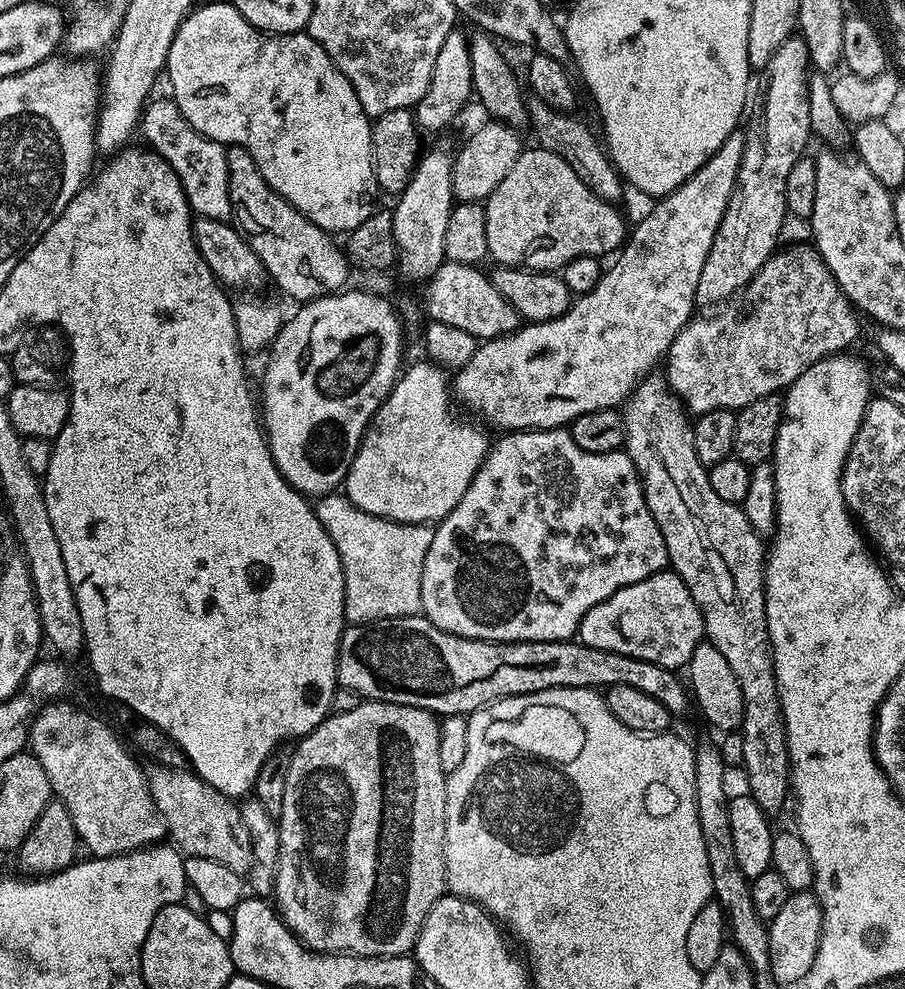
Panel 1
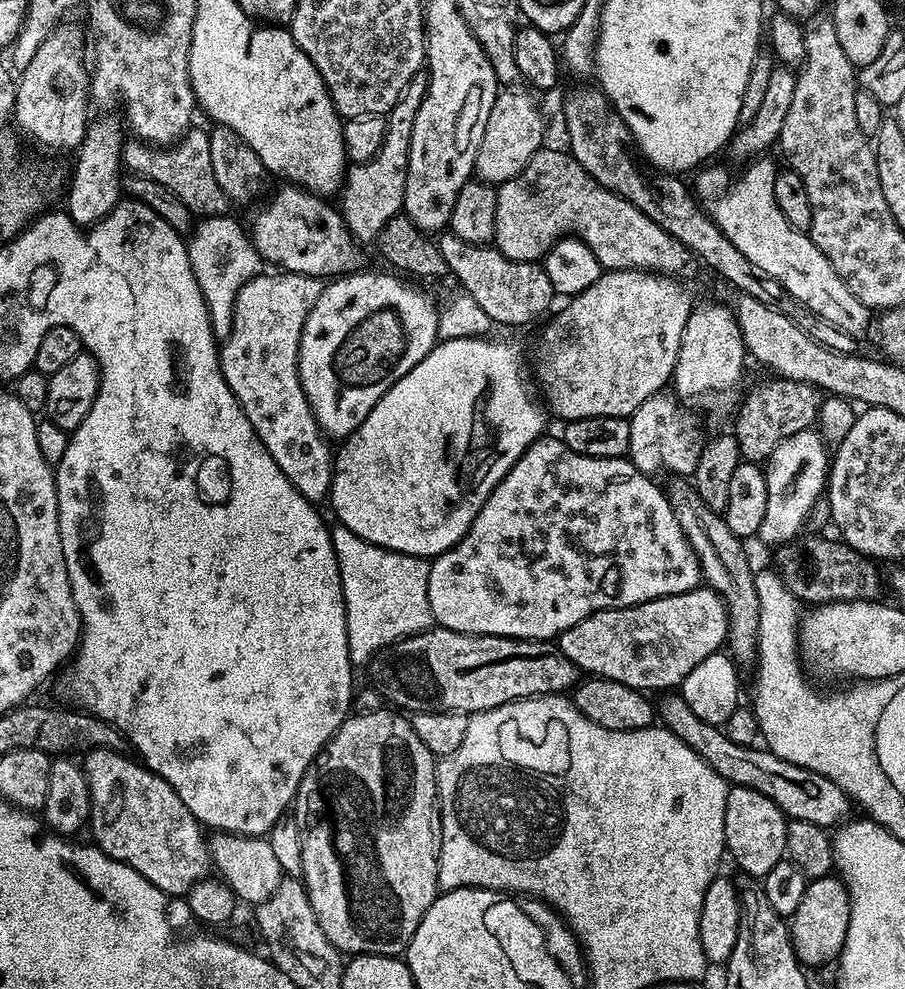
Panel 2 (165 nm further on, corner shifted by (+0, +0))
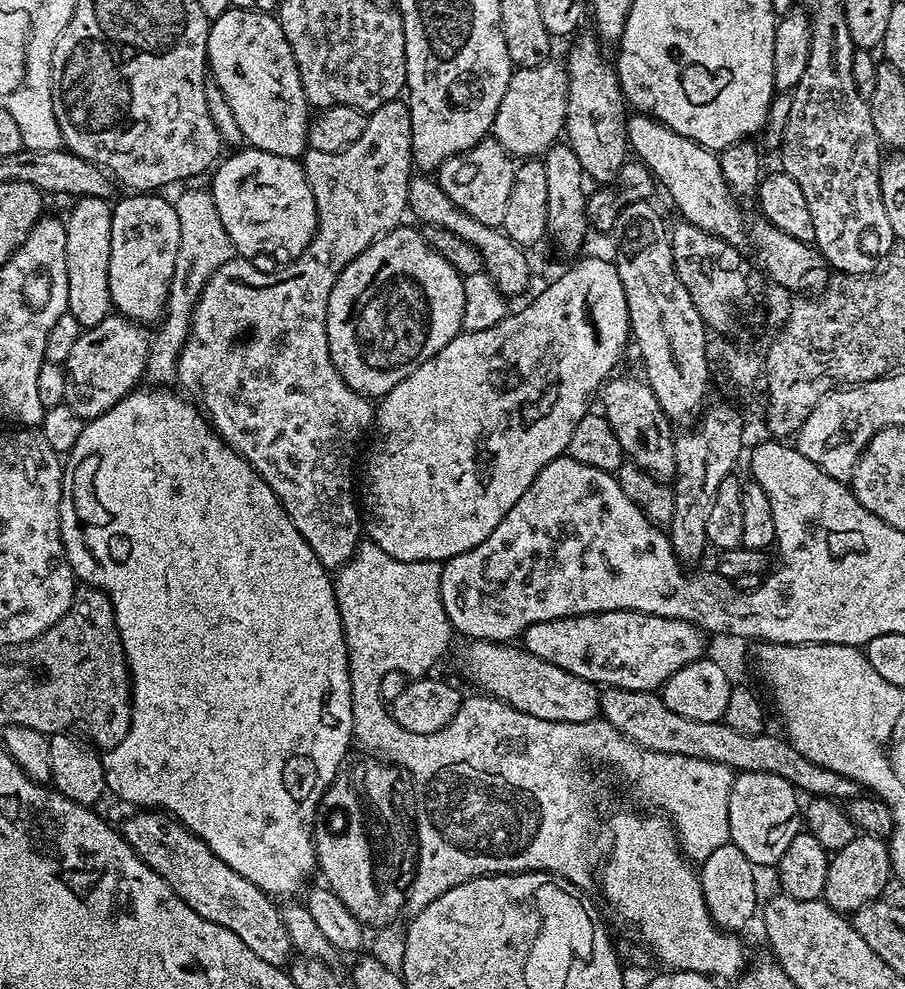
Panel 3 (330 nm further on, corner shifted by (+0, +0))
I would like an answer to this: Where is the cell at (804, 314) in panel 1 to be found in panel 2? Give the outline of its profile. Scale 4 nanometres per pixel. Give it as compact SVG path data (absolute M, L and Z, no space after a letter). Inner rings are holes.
M661 390L655 392L638 410L634 410L628 420L630 426L630 446L628 456L632 465L647 476L655 477L656 472L673 472L676 478L691 477L700 457L701 441L696 441L696 428L675 395Z

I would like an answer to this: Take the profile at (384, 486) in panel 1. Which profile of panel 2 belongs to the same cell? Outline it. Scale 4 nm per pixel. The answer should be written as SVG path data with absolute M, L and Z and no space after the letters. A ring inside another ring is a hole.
M475 336L474 338L454 338L437 342L428 351L426 358L422 358L422 362L418 362L418 366L414 366L414 370L402 374L402 378L398 378L398 382L394 382L394 386L390 386L390 390L386 390L386 394L382 394L382 398L374 406L374 410L370 410L370 414L366 414L362 426L358 426L358 430L354 430L341 443L344 445L338 448L335 453L332 466L330 505L332 504L337 518L340 519L337 521L343 527L354 530L354 534L358 534L358 538L362 538L374 546L382 546L386 550L394 550L411 556L425 558L441 556L446 550L450 550L454 545L460 543L460 539L468 533L474 518L478 518L478 512L482 510L482 506L488 501L490 494L498 486L498 482L502 482L502 478L506 478L506 474L514 466L514 462L518 462L518 458L522 458L524 451L534 441L545 435L546 408L538 399L537 393L535 396L531 386L528 385L528 376L524 373L524 356L520 353L519 346L511 344L508 340L492 339Z

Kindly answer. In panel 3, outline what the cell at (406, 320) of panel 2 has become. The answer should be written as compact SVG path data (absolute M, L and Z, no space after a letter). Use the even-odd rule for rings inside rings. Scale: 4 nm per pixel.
M401 226L375 240L369 248L338 278L330 294L326 314L326 338L330 358L338 374L356 392L369 398L383 398L402 378L414 374L422 362L429 360L446 342L460 335L462 314L466 306L464 277L442 254L438 254L424 240L419 227Z

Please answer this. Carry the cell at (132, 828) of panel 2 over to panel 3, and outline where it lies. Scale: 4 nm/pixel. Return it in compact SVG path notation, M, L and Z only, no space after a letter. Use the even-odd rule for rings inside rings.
M140 810L125 822L122 835L126 843L140 855L202 918L214 922L218 926L226 926L230 934L238 934L262 962L270 962L270 966L284 968L293 959L294 949L290 942L290 934L280 917L280 908L275 904L273 897L264 892L254 882L242 878L238 870L230 870L202 838L198 838L179 820L159 810Z

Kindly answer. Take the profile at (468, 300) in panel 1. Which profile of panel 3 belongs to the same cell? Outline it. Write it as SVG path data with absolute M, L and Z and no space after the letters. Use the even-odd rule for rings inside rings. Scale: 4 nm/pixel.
M251 146L233 152L236 152L233 156L225 155L215 165L210 185L218 218L222 218L226 234L230 234L233 249L244 258L273 256L280 260L276 262L297 260L314 238L318 226L314 194L303 163L291 156L270 154Z

